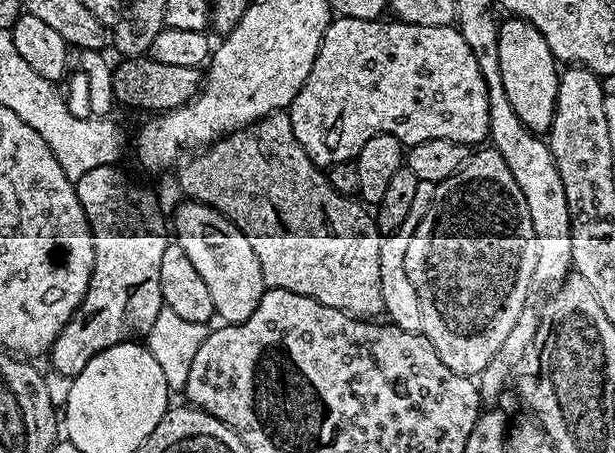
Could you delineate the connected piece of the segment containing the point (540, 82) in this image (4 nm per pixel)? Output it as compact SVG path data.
M509 16L506 19L497 28L503 89L507 92L507 100L511 100L511 108L515 108L515 116L523 120L525 127L538 136L548 135L556 111L559 63L551 48L547 48L547 40L543 40L539 28L524 22L522 18Z

